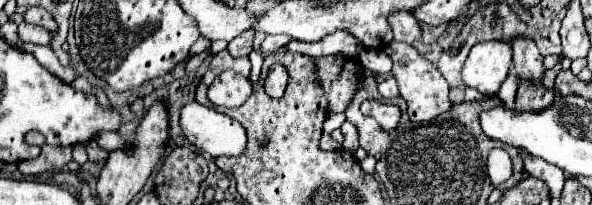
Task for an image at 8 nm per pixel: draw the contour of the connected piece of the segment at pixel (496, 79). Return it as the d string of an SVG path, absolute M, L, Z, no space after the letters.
M507 41L477 43L463 65L463 83L483 95L495 95L513 65L513 49Z

